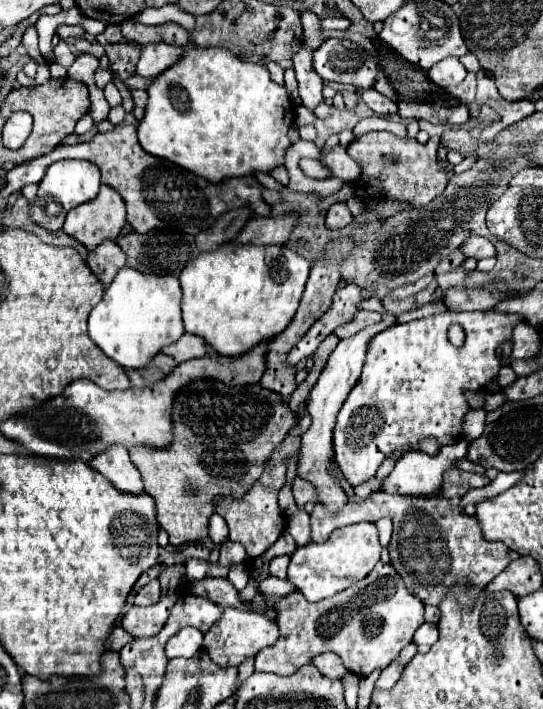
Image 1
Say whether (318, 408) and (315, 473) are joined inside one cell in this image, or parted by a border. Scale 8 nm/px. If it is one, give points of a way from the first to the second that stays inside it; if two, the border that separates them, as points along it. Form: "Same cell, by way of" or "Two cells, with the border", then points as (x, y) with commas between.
Same cell, by way of (325, 431)

